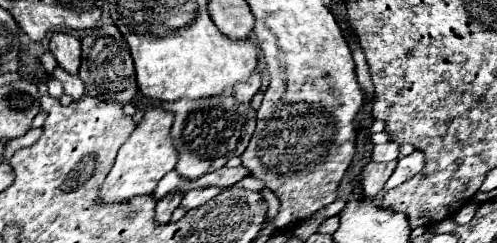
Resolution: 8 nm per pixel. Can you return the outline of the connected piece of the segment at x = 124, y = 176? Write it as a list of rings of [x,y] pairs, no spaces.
[[[162,107],[148,109],[142,117],[142,121],[136,125],[136,129],[130,133],[126,143],[118,149],[116,163],[112,171],[108,173],[104,185],[100,187],[100,199],[102,203],[122,203],[136,195],[148,195],[154,191],[162,175],[172,171],[178,163],[178,153],[174,149],[170,127],[174,123],[174,113],[166,111]]]

